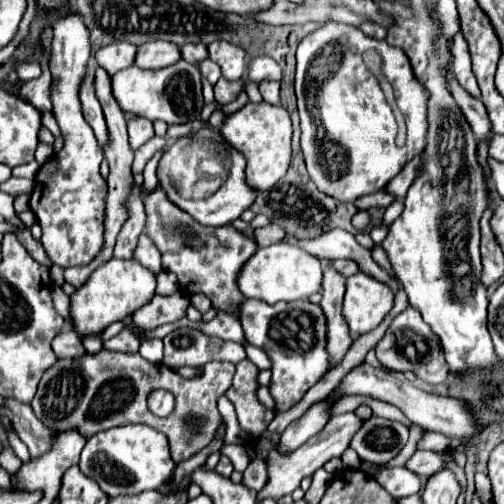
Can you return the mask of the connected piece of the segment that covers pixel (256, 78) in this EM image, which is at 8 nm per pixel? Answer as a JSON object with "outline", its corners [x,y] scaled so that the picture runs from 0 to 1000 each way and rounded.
{"outline":[[[504,113],[492,117],[492,161],[516,165],[524,157],[556,157],[556,133],[536,113]]]}

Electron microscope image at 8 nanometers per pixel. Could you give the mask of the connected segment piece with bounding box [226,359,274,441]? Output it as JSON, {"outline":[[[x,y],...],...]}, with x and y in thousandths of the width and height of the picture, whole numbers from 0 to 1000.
{"outline":[[[496,712],[476,716],[468,724],[464,756],[460,756],[456,772],[448,776],[448,788],[464,800],[476,851],[484,859],[492,859],[504,875],[512,875],[520,867],[520,859],[544,831],[544,815],[524,808],[508,788],[508,776],[516,768],[512,736],[516,732]]]}

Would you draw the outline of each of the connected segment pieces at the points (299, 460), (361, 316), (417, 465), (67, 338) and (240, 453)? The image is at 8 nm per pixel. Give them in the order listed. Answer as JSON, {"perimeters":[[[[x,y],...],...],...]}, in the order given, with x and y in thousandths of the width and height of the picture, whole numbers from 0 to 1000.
{"perimeters":[[[[679,819],[679,823],[663,823],[651,843],[627,859],[627,867],[615,867],[595,891],[587,891],[579,903],[563,907],[556,903],[548,891],[528,907],[532,915],[532,954],[524,962],[524,970],[512,978],[508,994],[524,994],[524,990],[560,990],[563,982],[575,982],[587,966],[595,966],[595,954],[599,946],[611,946],[619,942],[627,931],[635,931],[651,911],[659,907],[675,907],[683,899],[683,891],[694,883],[698,875],[698,859],[706,859],[706,851],[714,851],[714,835],[722,831],[710,831],[706,819]]],[[[726,542],[690,550],[683,585],[683,629],[698,669],[722,665],[754,645],[754,637],[778,613],[778,601],[782,581],[758,558],[746,558]]],[[[825,895],[825,899],[810,911],[806,927],[810,927],[813,935],[829,938],[829,942],[853,946],[857,938],[873,935],[873,931],[881,927],[881,919],[885,919],[885,911],[881,911],[877,899],[865,899],[865,895]]],[[[127,653],[111,665],[111,673],[103,677],[103,692],[111,700],[111,708],[127,708],[127,712],[151,712],[151,708],[167,708],[171,692],[159,677],[159,669],[143,657],[143,653]]],[[[444,879],[437,895],[440,895],[440,903],[448,903],[448,907],[456,907],[464,915],[468,935],[484,935],[492,927],[492,919],[496,919],[492,895],[472,879]]]]}

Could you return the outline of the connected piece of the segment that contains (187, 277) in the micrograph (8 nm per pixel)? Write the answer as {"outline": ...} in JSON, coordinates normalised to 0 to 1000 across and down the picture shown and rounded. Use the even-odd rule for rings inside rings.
{"outline":[[[313,371],[302,387],[286,387],[286,379],[282,379],[282,391],[286,391],[286,411],[290,411],[290,450],[286,450],[286,462],[290,462],[290,466],[306,478],[306,486],[317,494],[317,502],[321,502],[321,530],[325,530],[329,538],[341,538],[341,542],[353,546],[357,573],[361,573],[365,581],[373,581],[373,585],[381,585],[381,581],[409,581],[413,593],[421,597],[421,609],[429,609],[429,613],[437,613],[437,617],[448,617],[448,621],[460,621],[460,625],[468,625],[468,633],[472,633],[472,629],[476,629],[476,605],[480,605],[480,597],[484,597],[484,585],[476,581],[476,573],[468,573],[468,542],[476,542],[476,530],[484,530],[484,518],[492,518],[492,510],[500,510],[500,502],[508,502],[508,490],[512,490],[508,478],[500,478],[492,466],[468,458],[460,446],[444,446],[444,450],[405,450],[405,446],[389,442],[377,427],[361,423],[349,407],[341,407],[341,403],[333,399],[329,383],[325,383],[317,371]]]}

